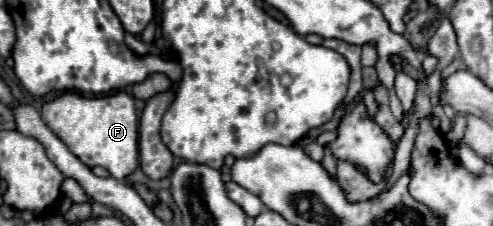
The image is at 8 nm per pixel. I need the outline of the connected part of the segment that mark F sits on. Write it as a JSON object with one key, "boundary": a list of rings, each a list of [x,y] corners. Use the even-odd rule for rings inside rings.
{"boundary":[[[118,91],[102,97],[62,93],[44,103],[42,119],[84,165],[100,165],[118,181],[126,179],[138,167],[138,117],[134,99],[128,93]]]}

